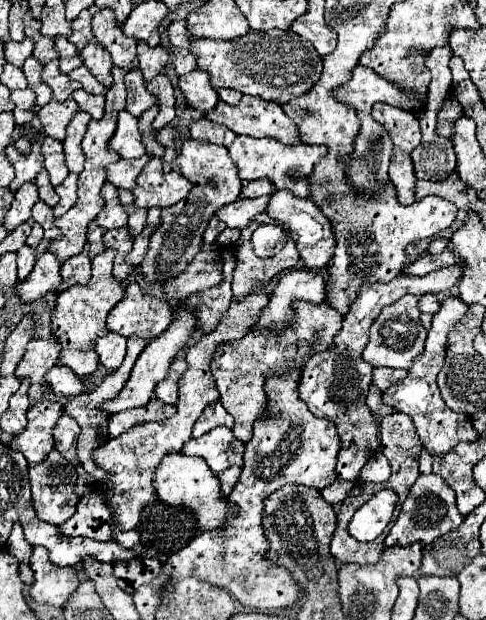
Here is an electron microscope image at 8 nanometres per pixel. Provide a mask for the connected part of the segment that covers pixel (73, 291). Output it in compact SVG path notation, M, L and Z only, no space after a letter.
M105 249L97 257L93 257L93 273L87 285L73 285L59 293L57 305L53 309L53 333L61 343L61 365L67 365L79 377L91 375L97 367L95 341L107 333L105 319L109 311L117 305L117 301L125 295L125 287L121 281L113 277L113 257L115 249Z

